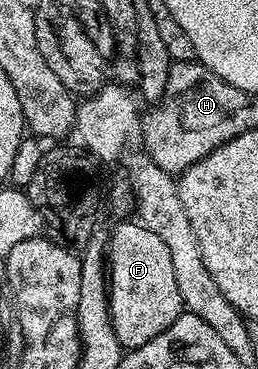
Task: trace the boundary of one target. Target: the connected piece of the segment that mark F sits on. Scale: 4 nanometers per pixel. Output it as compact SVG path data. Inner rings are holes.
M119 223L115 232L110 232L106 266L109 268L107 299L112 329L123 349L134 349L153 341L153 337L167 331L169 325L184 314L169 249L165 249L165 241L161 241L157 233L149 233L142 223Z

